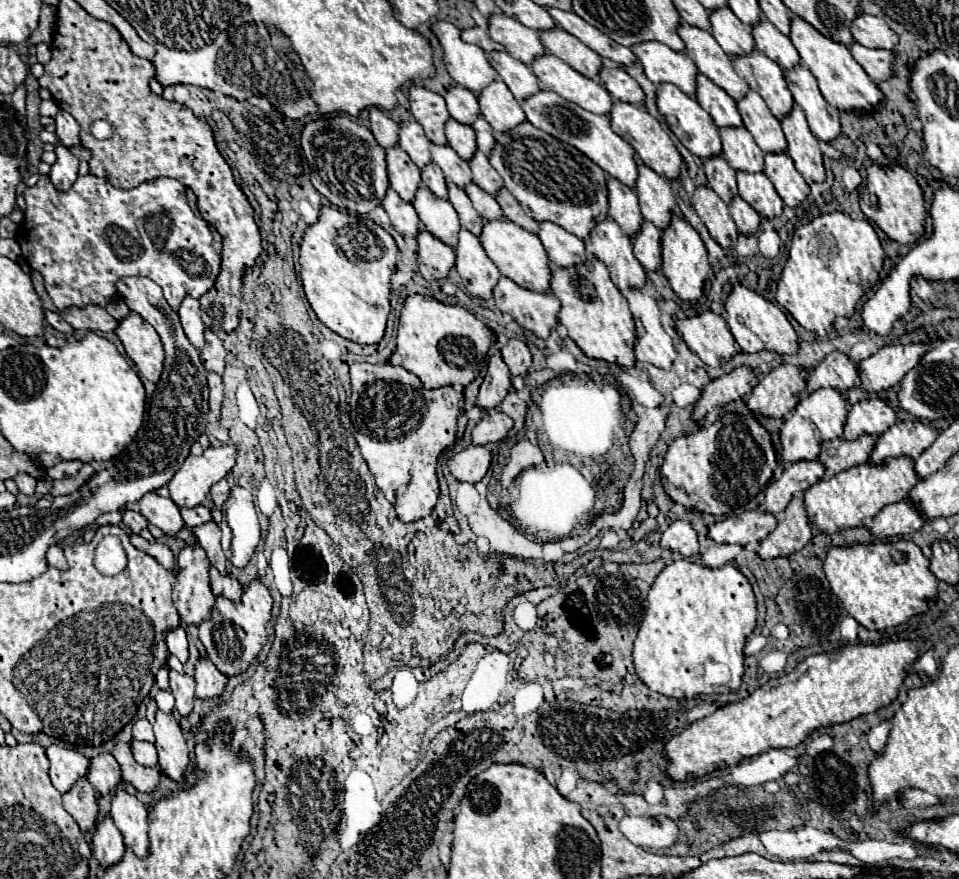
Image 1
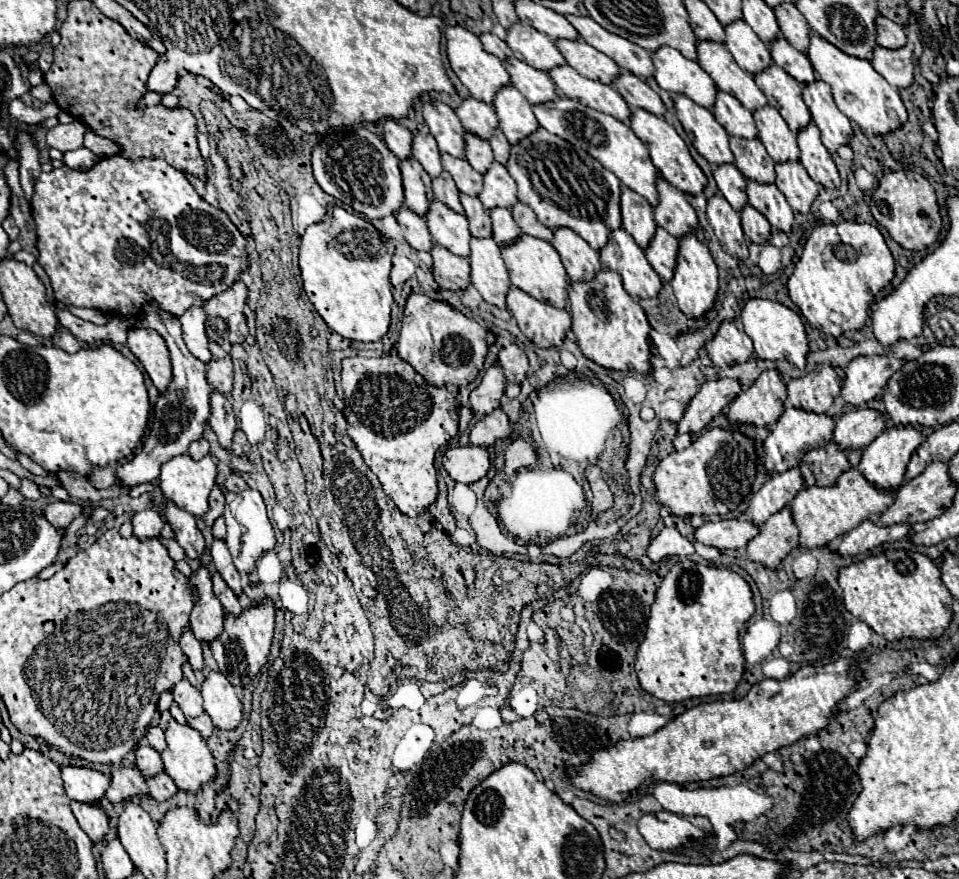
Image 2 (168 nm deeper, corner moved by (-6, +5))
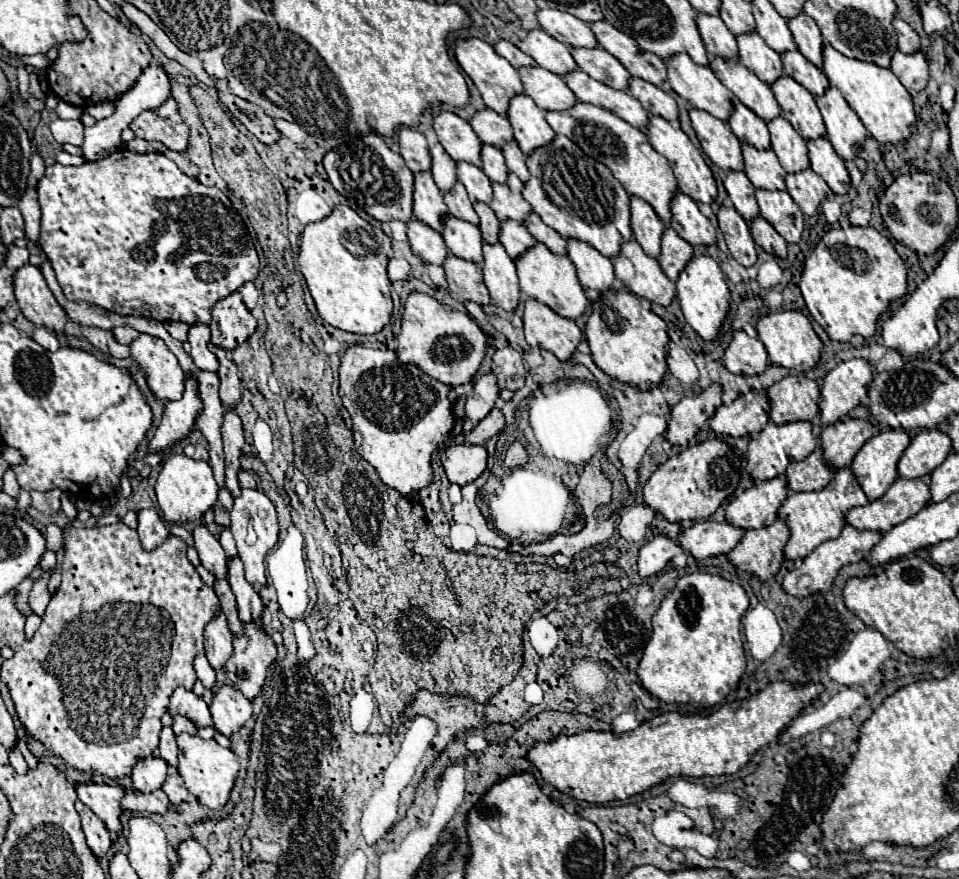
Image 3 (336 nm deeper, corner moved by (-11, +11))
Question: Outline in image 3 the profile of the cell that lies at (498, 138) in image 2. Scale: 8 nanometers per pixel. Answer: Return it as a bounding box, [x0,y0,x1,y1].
[502,141,530,181]

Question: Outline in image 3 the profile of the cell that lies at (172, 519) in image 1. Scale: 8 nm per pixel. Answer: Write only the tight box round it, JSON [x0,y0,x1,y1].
[194,525,228,579]

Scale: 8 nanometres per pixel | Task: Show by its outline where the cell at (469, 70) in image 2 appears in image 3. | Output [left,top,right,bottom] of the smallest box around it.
[454,39,522,117]

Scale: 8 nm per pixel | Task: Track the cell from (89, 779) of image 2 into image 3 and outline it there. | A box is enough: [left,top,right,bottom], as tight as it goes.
[76,783,124,835]

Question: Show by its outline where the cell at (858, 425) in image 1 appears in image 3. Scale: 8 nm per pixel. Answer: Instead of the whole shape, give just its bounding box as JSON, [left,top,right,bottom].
[818,419,872,471]

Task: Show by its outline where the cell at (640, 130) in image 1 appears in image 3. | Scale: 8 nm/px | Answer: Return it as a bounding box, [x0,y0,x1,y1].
[648,117,716,205]

